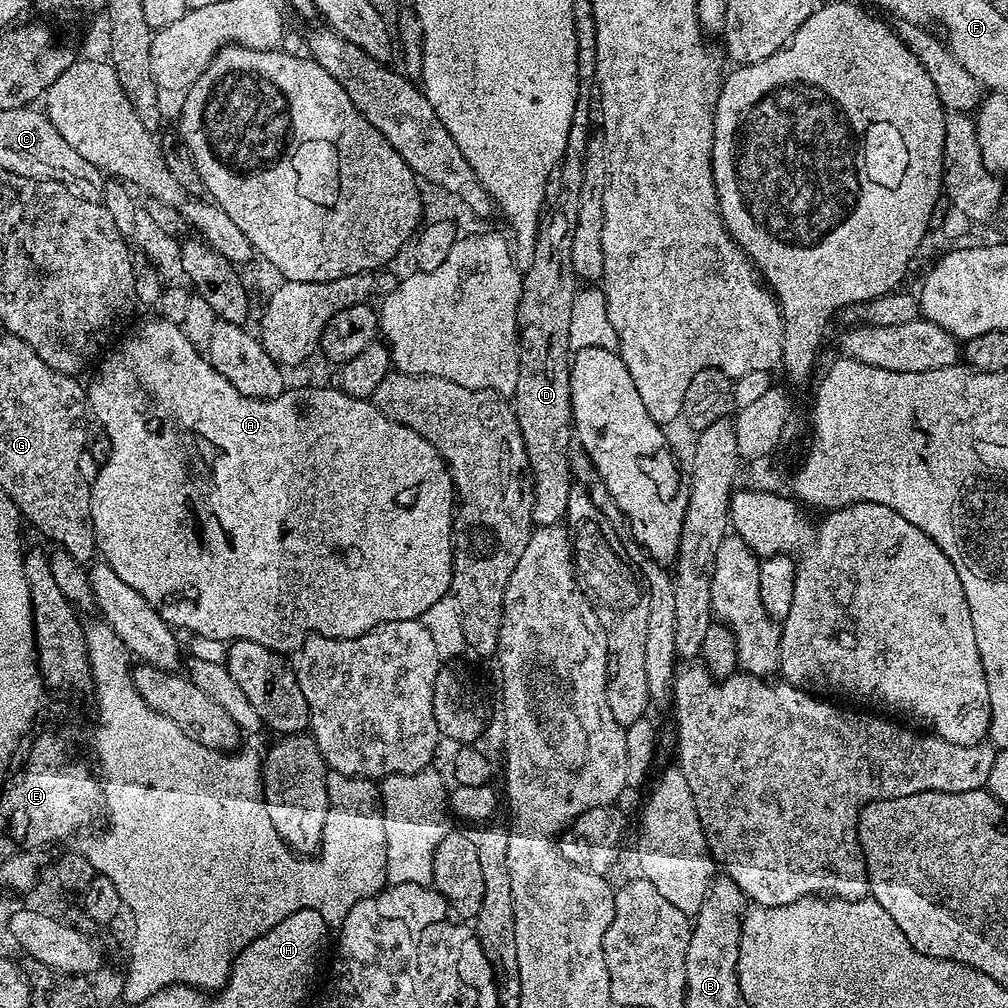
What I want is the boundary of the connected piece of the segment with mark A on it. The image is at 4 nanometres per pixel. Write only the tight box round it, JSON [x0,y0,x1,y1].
[86,319,454,654]

